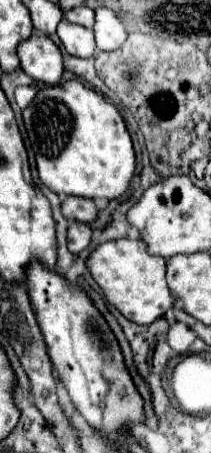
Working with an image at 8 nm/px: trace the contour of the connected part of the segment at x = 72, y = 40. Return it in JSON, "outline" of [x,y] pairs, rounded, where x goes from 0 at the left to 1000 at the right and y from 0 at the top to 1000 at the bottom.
{"outline":[[[294,44],[275,53],[275,84],[303,97],[313,115],[370,128],[427,128],[445,124],[445,88],[436,88],[436,66],[370,57],[370,53],[322,53]]]}

